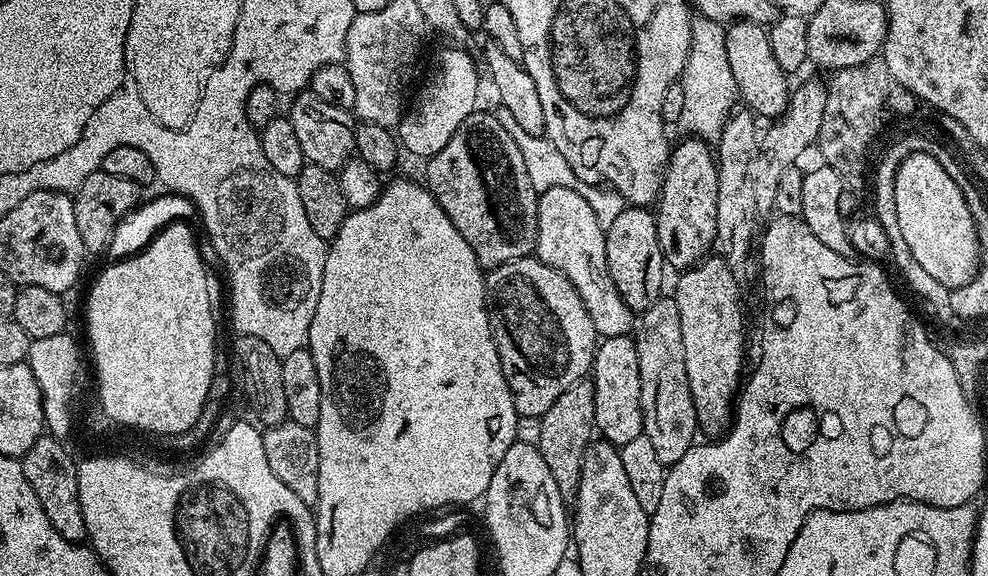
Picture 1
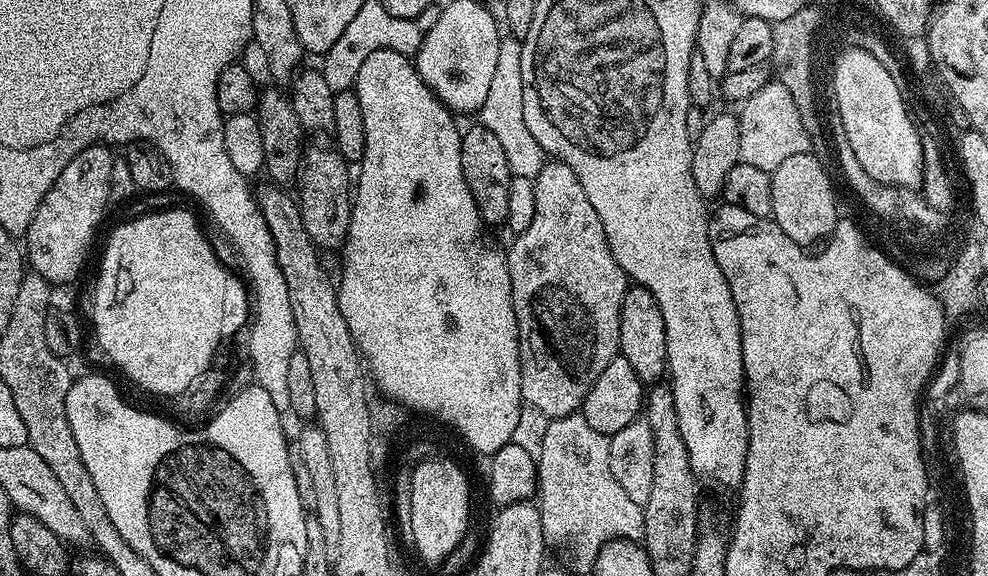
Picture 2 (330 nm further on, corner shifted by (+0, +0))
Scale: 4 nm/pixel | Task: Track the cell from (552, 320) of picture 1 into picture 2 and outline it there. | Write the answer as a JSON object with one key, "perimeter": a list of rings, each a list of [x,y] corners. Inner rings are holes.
{"perimeter":[[[549,159],[544,169],[536,175],[532,185],[534,190],[534,218],[526,230],[522,230],[515,237],[512,249],[507,249],[508,273],[512,283],[512,305],[514,306],[514,318],[520,335],[520,399],[524,404],[534,406],[534,410],[542,410],[549,418],[557,416],[571,416],[583,405],[586,394],[594,382],[598,382],[598,374],[610,366],[610,362],[620,350],[620,311],[622,310],[622,298],[630,287],[630,281],[625,276],[622,266],[614,258],[610,246],[606,242],[606,230],[602,230],[602,218],[598,218],[598,210],[594,210],[590,198],[586,198],[586,190],[582,190],[582,182],[560,160]]]}

